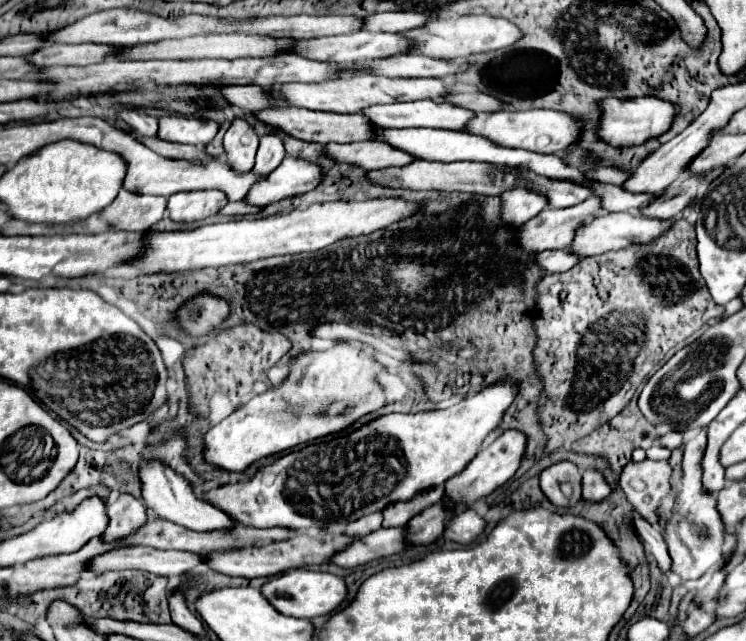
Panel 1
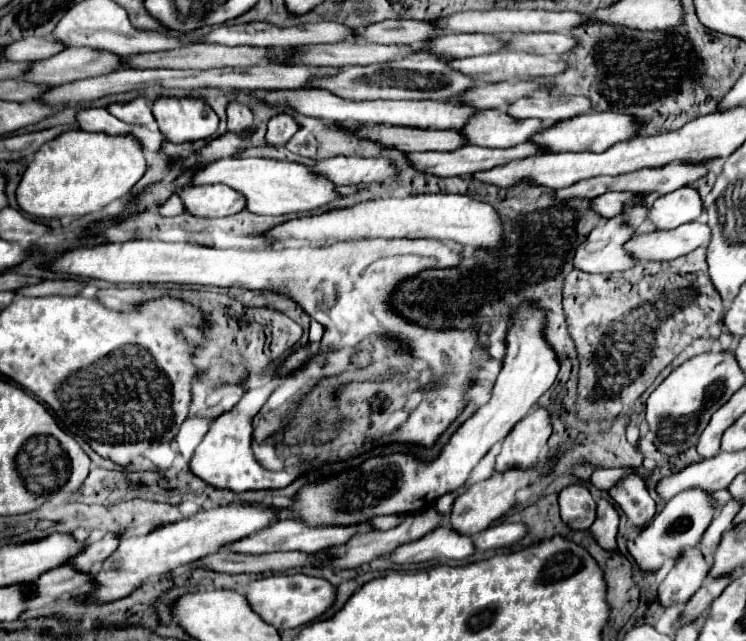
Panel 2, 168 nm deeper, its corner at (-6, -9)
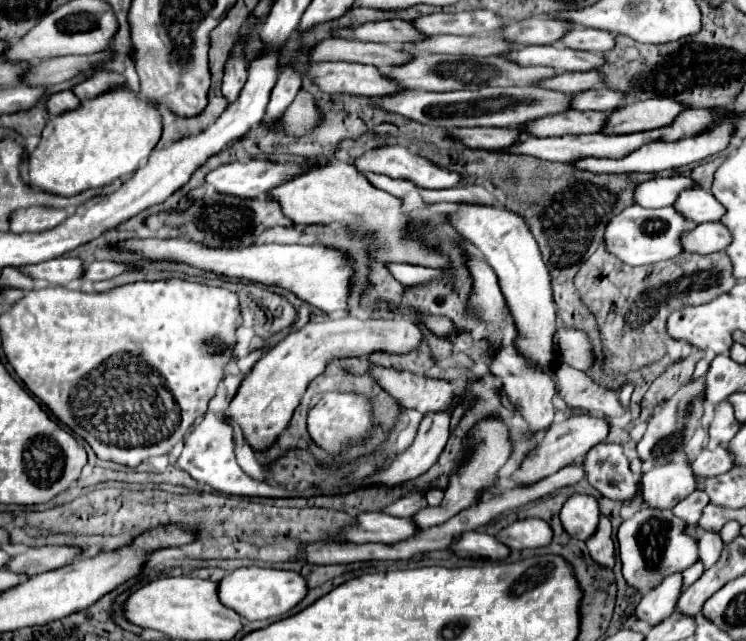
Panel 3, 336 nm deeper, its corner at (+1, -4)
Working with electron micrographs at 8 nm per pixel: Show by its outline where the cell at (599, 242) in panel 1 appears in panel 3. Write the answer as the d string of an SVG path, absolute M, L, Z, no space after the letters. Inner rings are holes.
M720 222L698 224L682 238L682 244L686 252L696 252L696 254L724 252L726 246L730 244L730 230L726 230L726 226Z

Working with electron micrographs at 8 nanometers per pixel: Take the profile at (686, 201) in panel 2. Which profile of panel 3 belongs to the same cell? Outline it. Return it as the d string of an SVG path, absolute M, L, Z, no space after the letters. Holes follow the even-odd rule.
M684 190L674 208L682 214L686 214L686 218L690 218L690 222L694 224L702 224L702 222L720 222L722 216L726 214L726 208L714 198L714 194L710 194L708 190Z

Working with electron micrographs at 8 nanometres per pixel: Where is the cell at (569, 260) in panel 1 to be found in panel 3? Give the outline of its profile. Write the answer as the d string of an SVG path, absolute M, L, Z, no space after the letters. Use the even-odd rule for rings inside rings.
M630 206L622 210L616 218L610 220L606 226L604 242L608 250L618 256L624 264L630 266L642 266L642 264L654 264L660 260L670 260L678 254L682 254L682 244L680 238L690 232L694 224L690 224L688 218L678 214L678 210L672 208L642 208L642 206Z

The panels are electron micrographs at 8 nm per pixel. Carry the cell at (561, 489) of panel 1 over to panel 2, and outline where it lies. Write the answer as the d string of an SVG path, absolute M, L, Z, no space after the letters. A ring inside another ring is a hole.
M567 485L559 491L561 519L573 529L587 529L595 521L595 501L583 485Z

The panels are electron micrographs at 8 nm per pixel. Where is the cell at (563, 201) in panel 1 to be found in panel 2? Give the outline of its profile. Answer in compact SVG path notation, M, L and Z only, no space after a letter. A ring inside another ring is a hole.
M609 191L605 195L599 195L597 199L591 199L589 207L593 207L593 211L597 211L597 215L609 219L609 217L615 217L617 213L621 213L623 205L627 205L631 201L637 201L635 193L615 193L615 191Z

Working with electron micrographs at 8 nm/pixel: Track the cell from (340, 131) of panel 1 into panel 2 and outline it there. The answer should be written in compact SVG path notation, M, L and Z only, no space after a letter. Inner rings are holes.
M361 125L361 135L377 139L387 147L397 147L397 151L453 151L465 145L465 139L459 131L437 131L437 129L415 129L415 127L397 127L397 125Z

